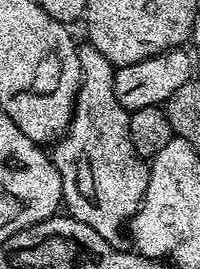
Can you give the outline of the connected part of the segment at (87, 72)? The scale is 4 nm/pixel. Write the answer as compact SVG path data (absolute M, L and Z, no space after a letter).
M83 45L79 47L79 68L81 77L79 91L75 94L75 114L53 150L55 168L61 173L62 206L72 219L81 221L81 225L89 225L89 229L101 233L101 237L110 243L118 244L119 230L122 227L124 230L130 224L145 197L145 189L149 185L149 167L144 156L139 155L133 145L133 137L129 133L130 114L115 96L115 64L107 60L105 53L97 53L95 47Z

